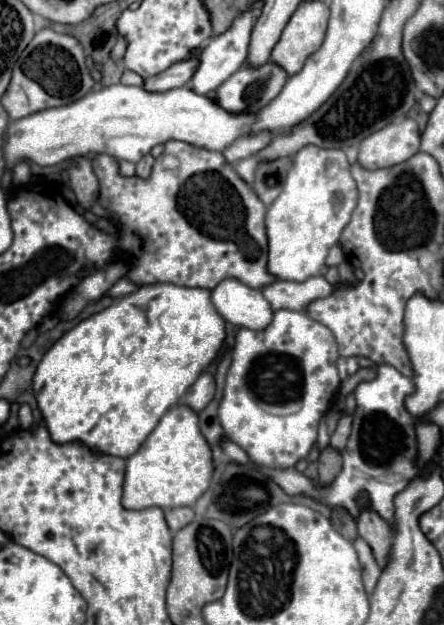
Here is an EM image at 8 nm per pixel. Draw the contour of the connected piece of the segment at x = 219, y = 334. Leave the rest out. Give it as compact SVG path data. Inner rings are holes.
M154 283L140 285L134 293L112 301L110 307L64 333L36 369L32 387L52 439L56 443L82 441L92 451L124 459L130 457L152 433L160 417L178 403L200 373L216 359L224 339L226 323L210 299L210 289Z

